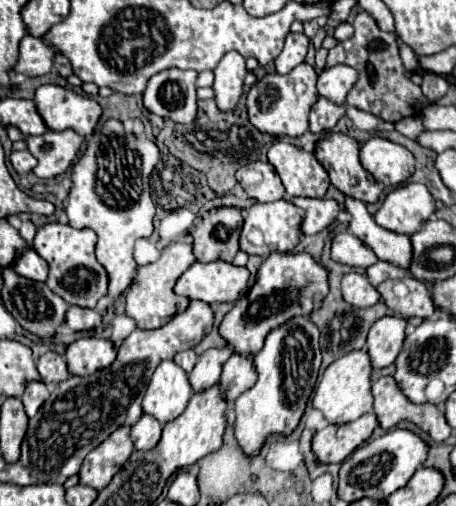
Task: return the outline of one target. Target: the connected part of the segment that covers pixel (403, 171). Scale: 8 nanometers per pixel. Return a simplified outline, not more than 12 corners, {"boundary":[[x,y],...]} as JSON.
{"boundary":[[385,138],[361,146],[361,164],[385,186],[415,172],[413,154]]}

